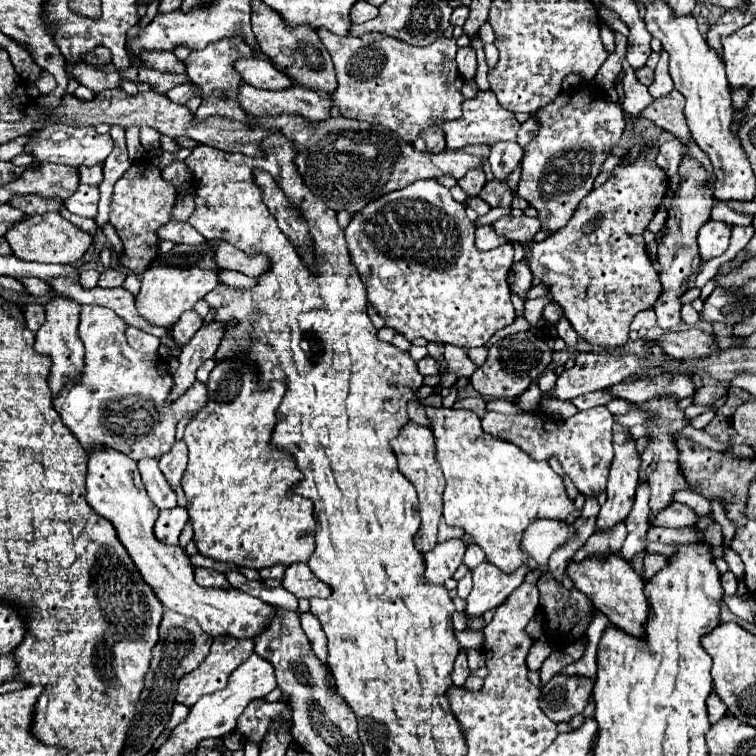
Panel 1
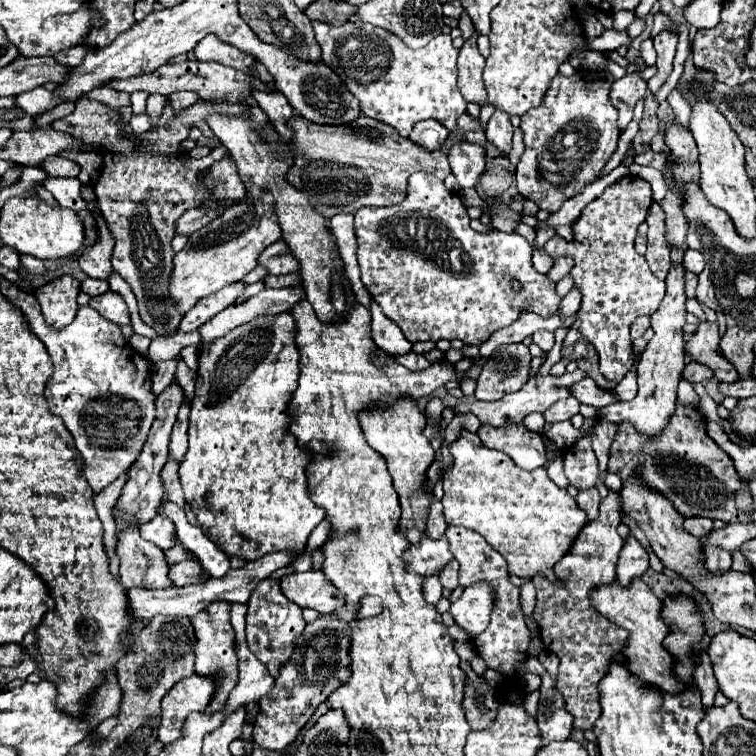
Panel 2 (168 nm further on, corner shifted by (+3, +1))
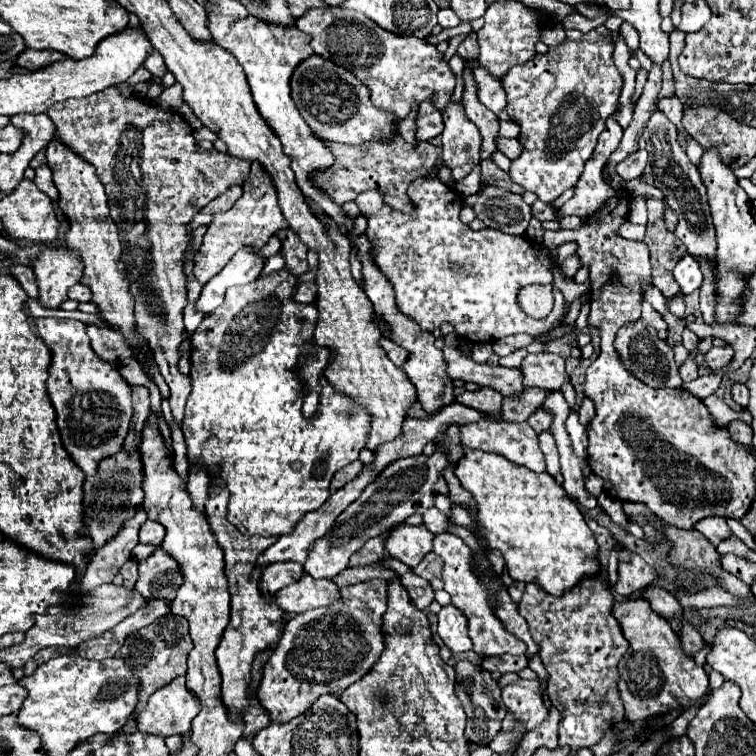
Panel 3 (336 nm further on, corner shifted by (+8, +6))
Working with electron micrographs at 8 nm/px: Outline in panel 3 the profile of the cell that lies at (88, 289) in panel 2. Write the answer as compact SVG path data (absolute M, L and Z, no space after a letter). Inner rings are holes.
M76 283L70 291L68 291L68 299L74 299L74 301L78 301L78 303L84 303L90 301L90 289L86 287L86 285L82 285L82 283Z

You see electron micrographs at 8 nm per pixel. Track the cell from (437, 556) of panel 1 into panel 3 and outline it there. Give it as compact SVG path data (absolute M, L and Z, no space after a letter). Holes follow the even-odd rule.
M398 525L386 537L386 553L408 567L416 567L432 551L434 535L424 525Z

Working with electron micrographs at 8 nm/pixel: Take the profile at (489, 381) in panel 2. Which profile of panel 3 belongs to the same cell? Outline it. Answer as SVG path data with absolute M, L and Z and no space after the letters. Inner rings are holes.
M482 387L480 391L474 391L474 393L464 391L460 397L456 397L456 401L460 405L478 409L480 413L486 413L486 419L502 421L502 417L498 417L498 409L502 407L502 395L490 387Z

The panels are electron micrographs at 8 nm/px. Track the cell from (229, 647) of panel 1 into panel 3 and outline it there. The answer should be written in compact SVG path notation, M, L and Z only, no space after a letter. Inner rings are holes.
M178 677L150 697L146 709L136 717L136 727L142 733L160 737L182 735L190 731L190 723L198 711L198 699L184 687L184 677Z

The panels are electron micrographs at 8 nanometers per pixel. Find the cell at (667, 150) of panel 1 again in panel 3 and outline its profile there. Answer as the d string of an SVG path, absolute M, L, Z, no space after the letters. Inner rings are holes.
M638 149L636 153L632 153L628 159L624 159L618 165L618 173L624 181L630 181L630 179L640 177L644 173L644 167L646 167L646 151Z

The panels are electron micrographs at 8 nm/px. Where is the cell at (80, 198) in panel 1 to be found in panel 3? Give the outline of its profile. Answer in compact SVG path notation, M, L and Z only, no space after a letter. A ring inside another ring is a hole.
M42 165L42 167L36 169L34 183L36 183L36 187L38 187L42 193L46 193L52 201L58 199L58 189L56 189L56 185L54 185L54 181L52 181L52 173L50 173L48 165Z

